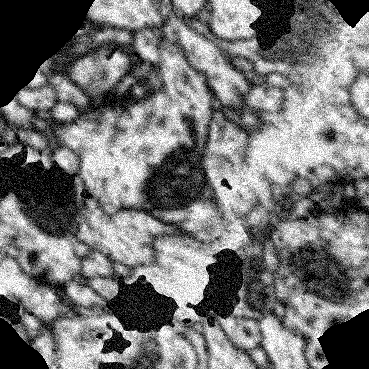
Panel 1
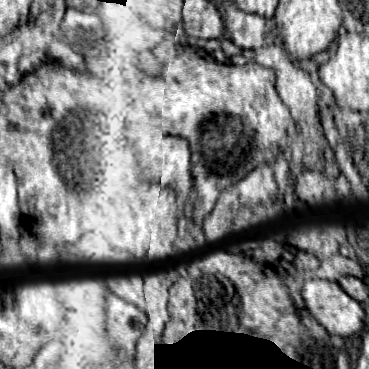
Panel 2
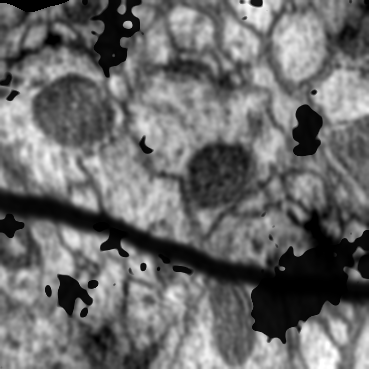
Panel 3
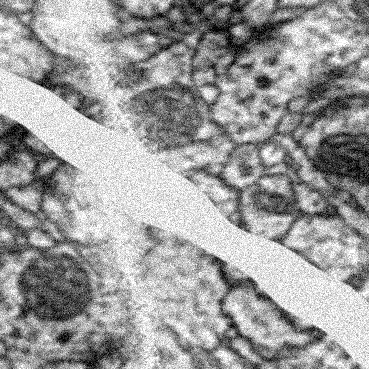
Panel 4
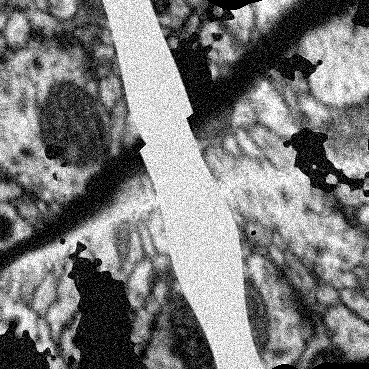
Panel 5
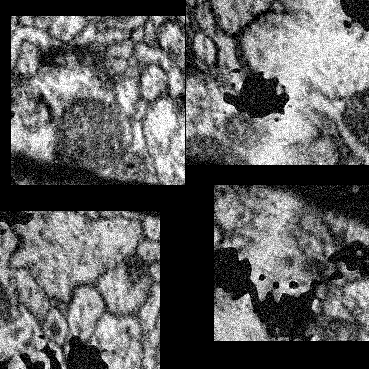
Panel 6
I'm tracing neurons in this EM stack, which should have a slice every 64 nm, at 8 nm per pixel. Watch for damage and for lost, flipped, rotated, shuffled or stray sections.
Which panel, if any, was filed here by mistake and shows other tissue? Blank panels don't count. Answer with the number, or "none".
none

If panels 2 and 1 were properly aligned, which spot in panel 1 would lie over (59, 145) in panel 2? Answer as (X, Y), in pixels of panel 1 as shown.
(29, 210)

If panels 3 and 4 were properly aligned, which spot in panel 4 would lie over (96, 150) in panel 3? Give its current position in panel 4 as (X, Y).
(99, 279)

